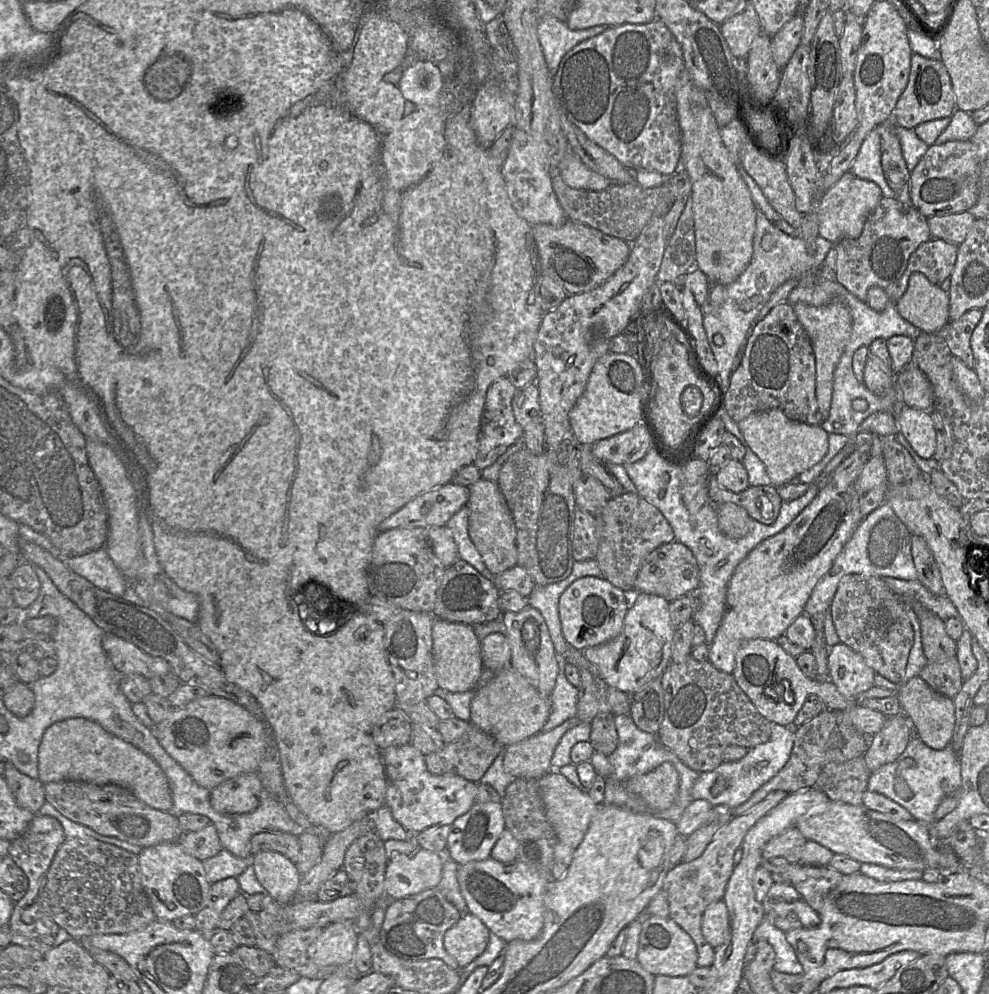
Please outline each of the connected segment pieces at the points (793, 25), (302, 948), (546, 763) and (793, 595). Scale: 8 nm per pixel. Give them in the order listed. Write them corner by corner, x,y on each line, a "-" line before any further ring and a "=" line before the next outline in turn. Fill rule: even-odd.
798,12
772,37
772,54
776,65
783,70
797,47
801,44
804,14
=
312,927
280,935
272,953
276,964
295,970
302,977
318,978
320,967
309,957
308,947
319,937
322,929
=
575,716
572,717
560,725
556,726
550,731
540,731
535,735
532,735
518,743
512,744
510,746
505,747
505,757
503,768
504,771
515,778
537,778
540,779
543,775
545,775
549,770
556,770
551,769
551,759
553,757
554,751
560,742
564,733
569,730
570,728
574,727
580,722
580,720
=
832,483
822,487
813,501
781,532
769,537
757,545
735,568
726,591
726,599
723,616
720,625
716,631
715,637
709,646
709,662
718,670
731,674
735,667
735,654
742,644
752,639
769,639
776,640
779,636
784,635
788,626
803,613
805,604
817,585
820,578
829,570
833,561
842,550
846,542
852,537
862,520
864,519
859,506
859,499
854,487
847,490
839,490

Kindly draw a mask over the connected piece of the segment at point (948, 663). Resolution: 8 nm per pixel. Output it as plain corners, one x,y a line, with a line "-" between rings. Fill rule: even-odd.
956,656
943,662
927,662
919,676
934,691
951,699
958,694
963,684

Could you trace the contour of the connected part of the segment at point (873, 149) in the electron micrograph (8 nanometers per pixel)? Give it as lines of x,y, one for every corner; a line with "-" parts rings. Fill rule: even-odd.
877,129
870,131
864,139
851,165
850,172
860,179
874,182
881,189
883,197
896,199
895,193
889,186
881,166
881,140

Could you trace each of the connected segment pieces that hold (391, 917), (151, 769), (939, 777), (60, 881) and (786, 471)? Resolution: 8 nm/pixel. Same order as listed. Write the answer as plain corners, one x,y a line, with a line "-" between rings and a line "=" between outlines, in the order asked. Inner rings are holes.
429,888
383,904
385,915
380,929
380,941
389,953
405,960
438,958
450,968
459,968
455,958
444,947
444,934
459,921
463,913
438,888
=
70,718
56,722
44,732
38,751
38,771
39,780
43,784
60,781
83,781
96,785
114,784
129,790
142,802
157,810
170,811
172,807
169,781
158,763
139,748
85,718
=
913,735
904,752
892,763
883,765
871,773
867,790
882,794
904,807
920,823
930,827
934,813
943,799
961,786
961,771
959,755
951,745
942,750
934,750
927,746
917,735
-
896,778
902,778
908,784
912,797
904,800
894,789
=
80,838
66,839
64,843
58,848
47,872
46,882
44,884
44,887
42,888
42,891
40,892
34,903
27,907
21,915
21,920
25,924
30,924
40,918
51,919
60,928
65,929
70,934
72,939
80,939
82,937
96,934
126,934
142,930
156,920
156,916
152,910
149,898
141,884
138,856
111,844
107,844
94,839
=
780,409
753,413
738,423
750,447
765,465
773,486
782,486
819,463
828,452
828,433
821,425
809,425
788,418

